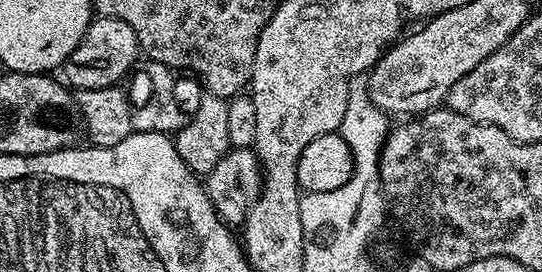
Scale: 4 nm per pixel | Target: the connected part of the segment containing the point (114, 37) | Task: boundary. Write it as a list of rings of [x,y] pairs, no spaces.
[[[99,16],[87,25],[85,36],[81,36],[81,44],[73,48],[73,52],[63,63],[61,74],[64,74],[62,77],[66,85],[76,91],[114,86],[124,81],[122,78],[130,72],[135,57],[140,57],[140,54],[137,32],[133,32],[133,28],[125,24],[125,20]]]

